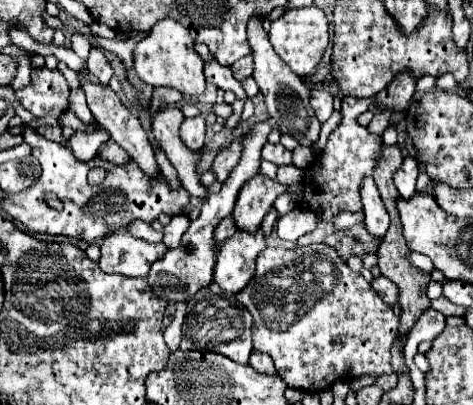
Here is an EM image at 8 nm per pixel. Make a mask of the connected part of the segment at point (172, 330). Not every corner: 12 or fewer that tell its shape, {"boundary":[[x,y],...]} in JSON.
{"boundary":[[186,301],[176,305],[172,323],[164,329],[170,351],[180,345],[180,327],[186,315]]}

